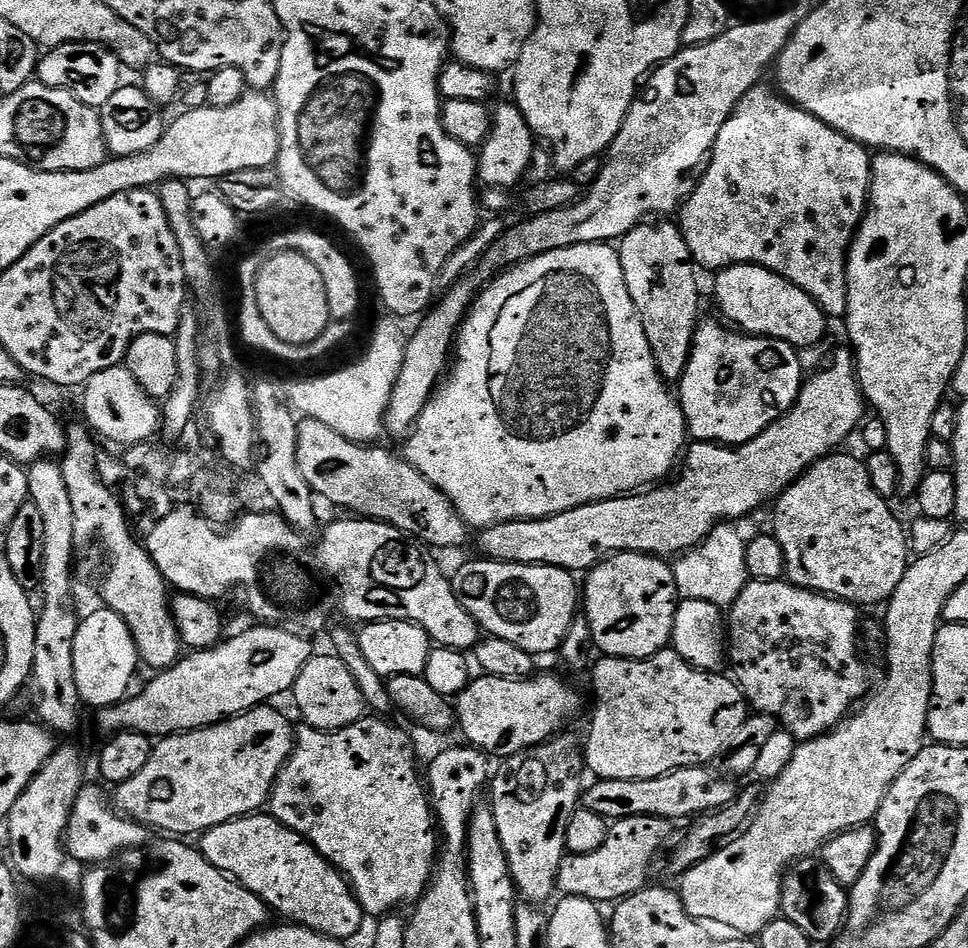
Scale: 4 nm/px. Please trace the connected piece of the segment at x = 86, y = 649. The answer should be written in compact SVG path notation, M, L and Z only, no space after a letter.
M107 606L97 607L96 612L84 616L76 625L74 638L74 682L85 705L92 710L118 704L129 695L128 687L136 676L136 667L141 667L140 652L132 637L130 626Z

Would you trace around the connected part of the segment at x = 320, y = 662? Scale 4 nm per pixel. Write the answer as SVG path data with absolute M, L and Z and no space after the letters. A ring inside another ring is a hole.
M335 654L313 655L298 674L294 689L295 696L301 714L308 719L305 721L317 730L349 728L351 724L357 723L366 712L364 696L358 688L358 682L354 680L354 674L346 670L346 666Z

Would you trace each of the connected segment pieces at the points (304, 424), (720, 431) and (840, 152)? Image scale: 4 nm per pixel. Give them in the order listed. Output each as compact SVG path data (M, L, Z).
M311 418L299 421L297 462L306 482L321 501L329 500L340 508L349 508L352 511L349 513L360 518L383 520L385 524L392 524L403 532L421 538L425 545L433 549L462 547L468 540L470 525L461 518L460 511L452 504L451 498L435 488L407 459L399 460L394 453L376 447L380 446L365 446L348 440L342 434L330 430L326 422Z
M704 322L699 325L693 344L693 355L682 378L682 392L679 392L678 399L684 409L689 433L696 436L697 441L739 446L755 440L791 412L800 396L806 373L804 364L800 361L801 353L791 344L770 340L767 336L750 336L720 324Z
M761 82L756 87L751 88L744 97L740 100L740 104L732 111L732 117L730 117L726 123L722 126L722 130L718 134L716 139L716 146L712 150L710 157L710 163L707 165L708 173L704 176L704 181L700 185L695 185L694 191L687 197L686 203L683 205L682 211L679 213L680 220L678 219L678 227L683 232L686 242L690 246L690 254L693 260L701 269L704 268L716 268L715 270L723 270L731 266L732 264L757 264L762 266L766 270L770 270L774 274L778 274L782 278L786 278L794 286L798 286L806 294L810 294L810 298L813 302L823 310L825 317L832 318L832 316L840 316L840 318L847 317L849 313L849 253L852 247L853 240L856 239L857 229L864 222L864 217L870 207L870 193L872 190L872 161L873 157L870 155L869 149L864 145L859 144L857 140L850 139L846 134L842 134L838 130L832 128L826 122L819 120L814 114L810 114L806 110L798 107L797 104L793 104L791 100L785 98L775 87L767 88L767 83Z

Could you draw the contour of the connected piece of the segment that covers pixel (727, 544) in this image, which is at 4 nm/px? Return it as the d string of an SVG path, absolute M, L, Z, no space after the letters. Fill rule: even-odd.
M724 522L700 545L683 553L674 564L679 591L689 600L714 603L723 610L731 609L740 591L749 583L750 573L746 559L746 540L740 537L739 527ZM685 592L685 593L684 593Z

